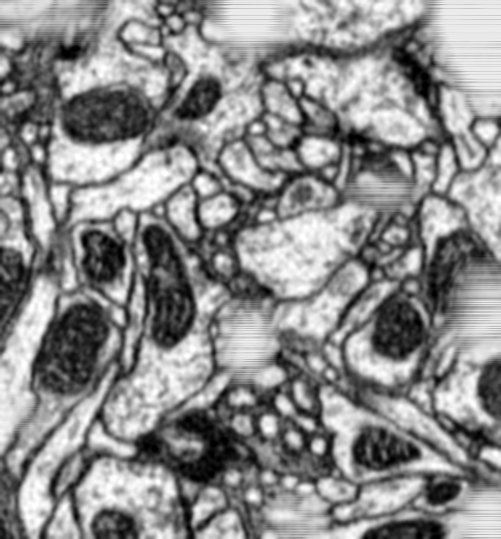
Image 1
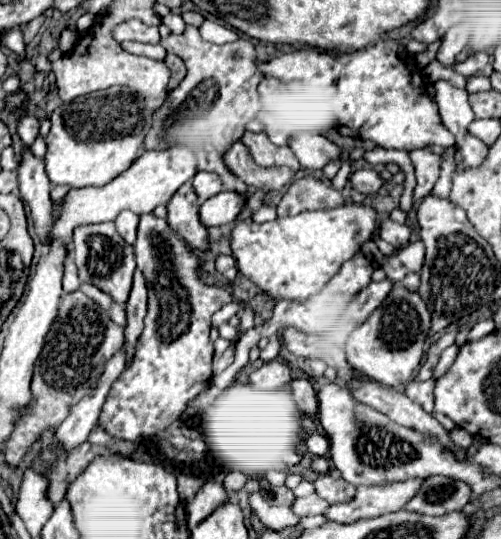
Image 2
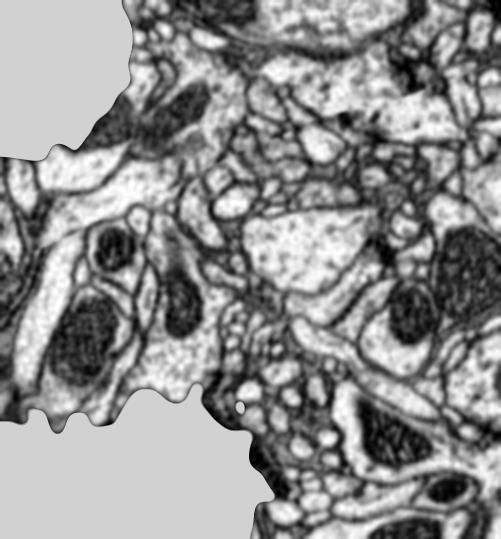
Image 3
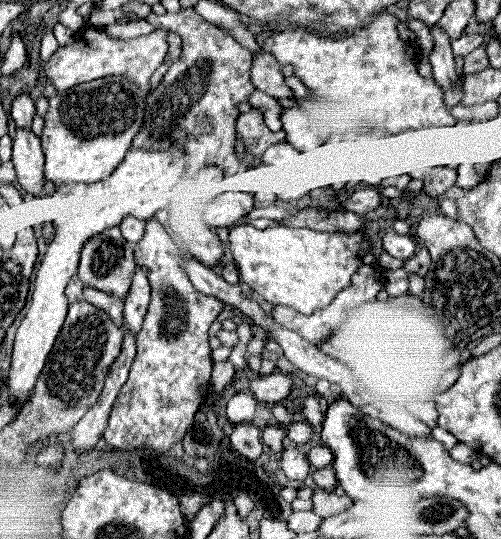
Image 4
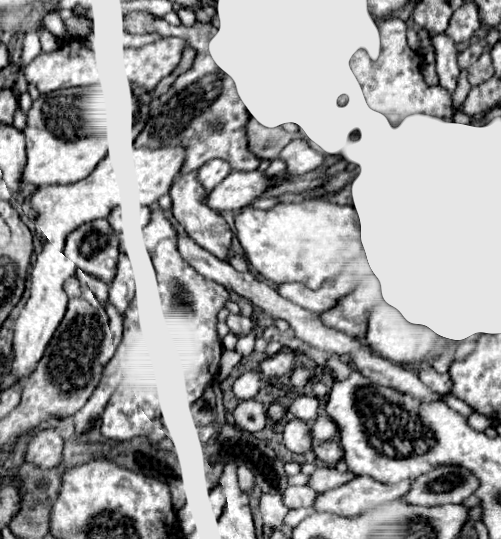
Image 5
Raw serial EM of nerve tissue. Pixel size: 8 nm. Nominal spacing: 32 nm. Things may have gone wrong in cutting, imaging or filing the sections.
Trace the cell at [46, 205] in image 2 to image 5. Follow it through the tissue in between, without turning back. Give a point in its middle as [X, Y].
[9, 142]

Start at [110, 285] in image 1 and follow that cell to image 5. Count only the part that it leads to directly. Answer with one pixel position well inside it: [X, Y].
[94, 248]

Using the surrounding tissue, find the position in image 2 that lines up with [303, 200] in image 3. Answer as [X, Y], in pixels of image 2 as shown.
[293, 205]

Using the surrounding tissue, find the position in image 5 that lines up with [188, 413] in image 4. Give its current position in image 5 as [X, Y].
[195, 390]

